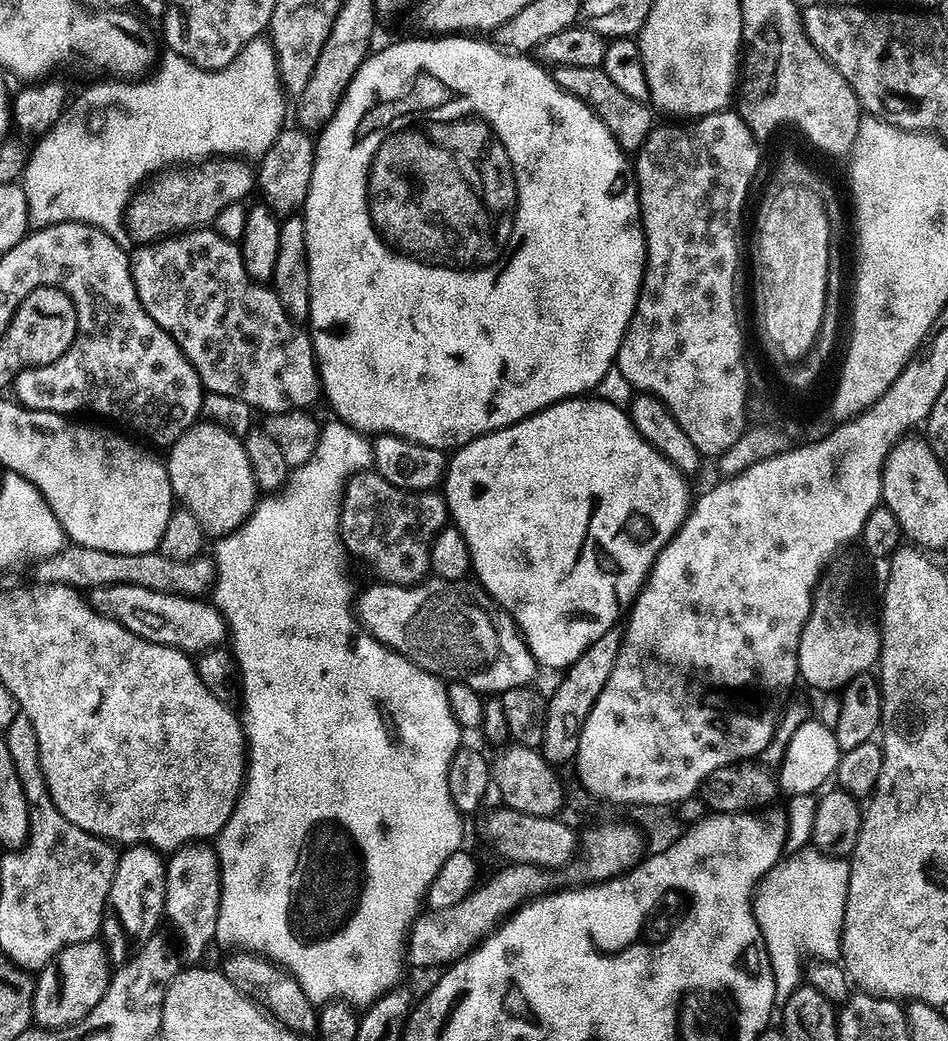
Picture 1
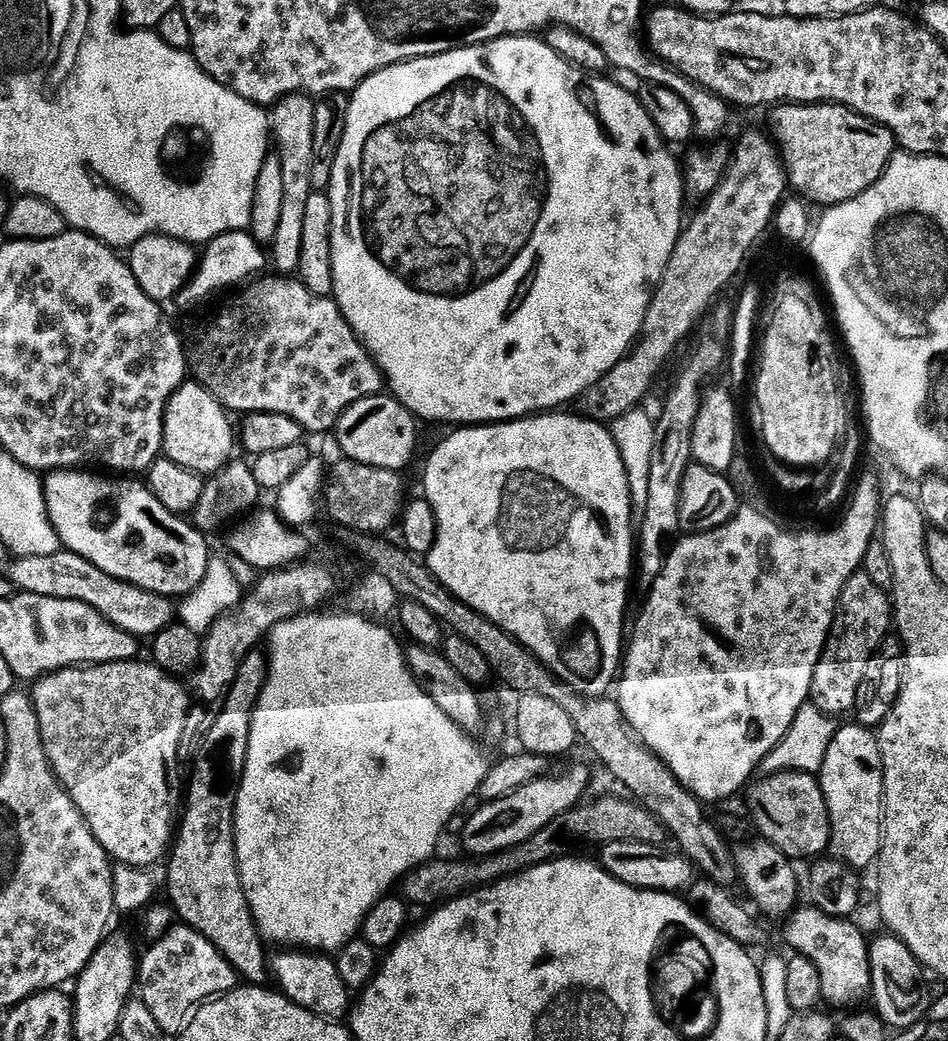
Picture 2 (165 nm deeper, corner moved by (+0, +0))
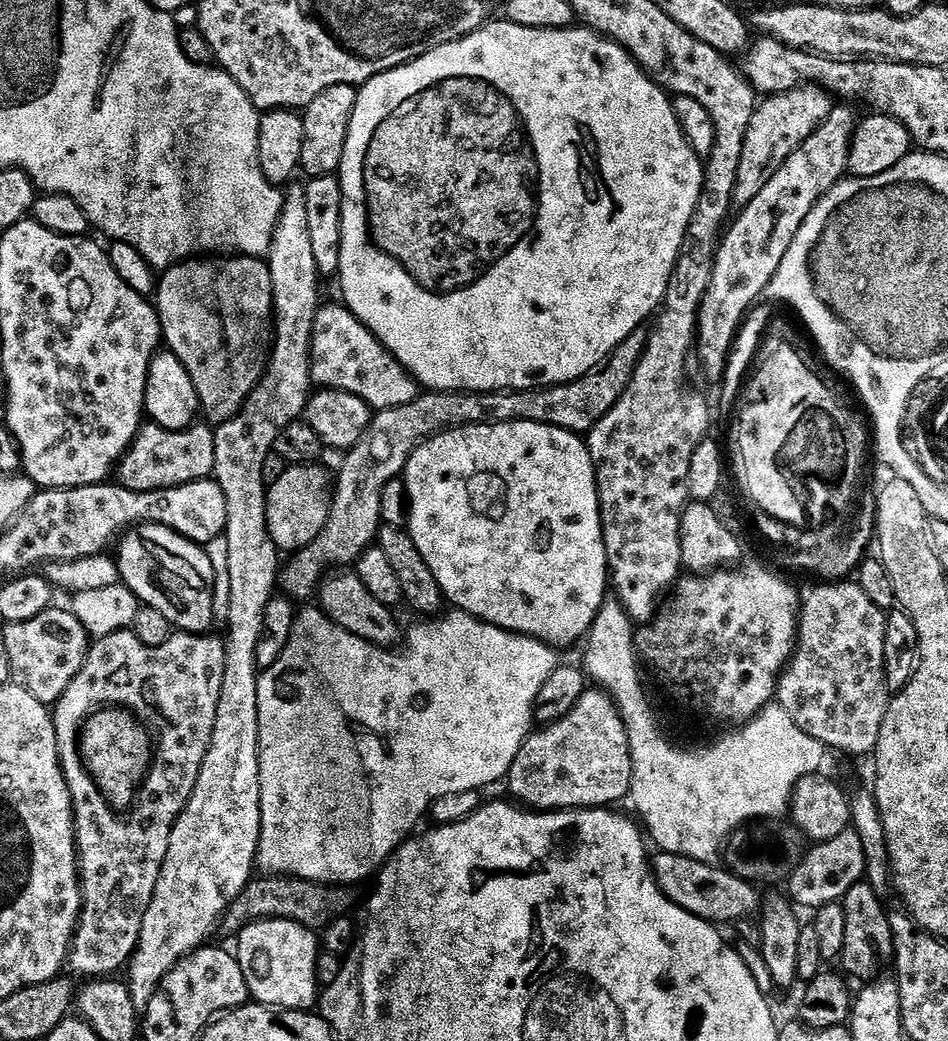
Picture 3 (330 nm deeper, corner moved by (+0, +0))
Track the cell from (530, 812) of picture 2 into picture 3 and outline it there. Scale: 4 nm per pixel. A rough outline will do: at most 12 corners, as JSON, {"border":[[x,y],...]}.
{"border":[[589,687],[529,732],[506,785],[537,812],[632,791],[616,703]]}

